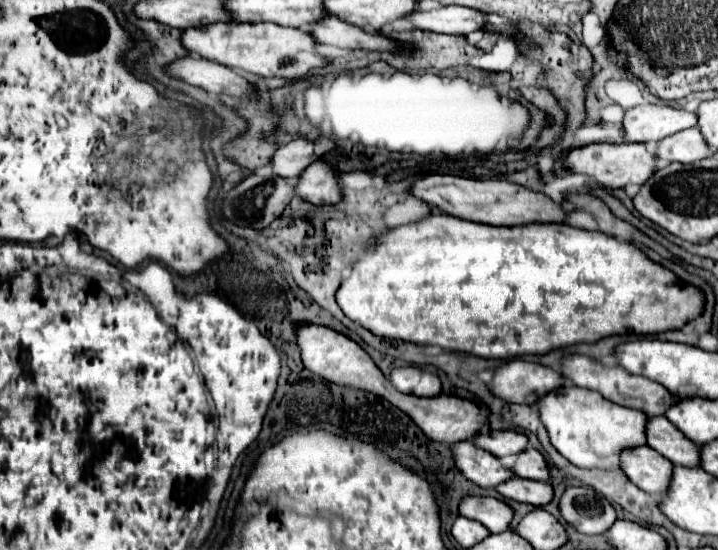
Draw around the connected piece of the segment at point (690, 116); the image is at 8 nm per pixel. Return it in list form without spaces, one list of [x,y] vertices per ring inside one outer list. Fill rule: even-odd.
[[[645,102],[625,110],[623,138],[625,142],[653,144],[659,138],[671,136],[691,126],[695,126],[695,112]]]

